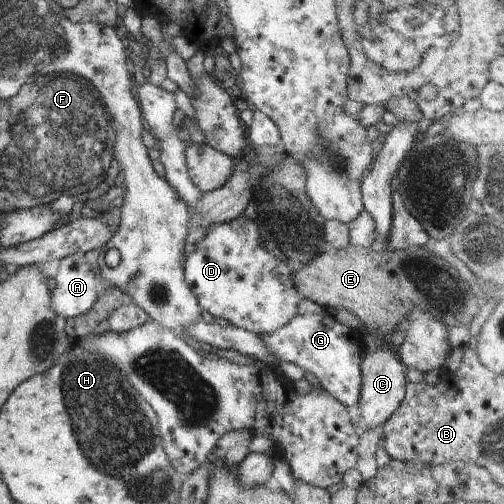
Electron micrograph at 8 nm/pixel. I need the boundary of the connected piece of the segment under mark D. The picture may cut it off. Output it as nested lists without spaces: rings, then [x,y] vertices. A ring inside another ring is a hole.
[[[241,215],[235,222],[216,222],[204,228],[204,236],[196,245],[196,250],[187,255],[184,262],[184,282],[192,288],[201,308],[208,314],[224,318],[230,325],[258,336],[268,336],[284,328],[296,316],[302,295],[294,288],[292,274],[295,269],[294,264],[271,254],[268,242],[260,235],[256,224]]]

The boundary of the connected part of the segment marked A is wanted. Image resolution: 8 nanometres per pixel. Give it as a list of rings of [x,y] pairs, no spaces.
[[[84,252],[59,260],[56,288],[52,290],[52,310],[62,318],[76,319],[86,314],[98,300],[100,277],[92,270]]]

